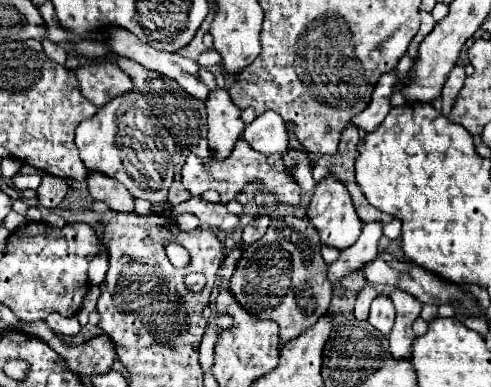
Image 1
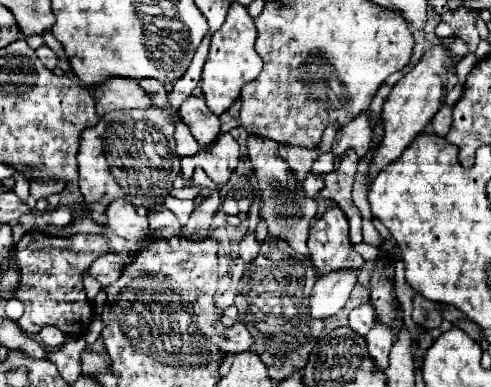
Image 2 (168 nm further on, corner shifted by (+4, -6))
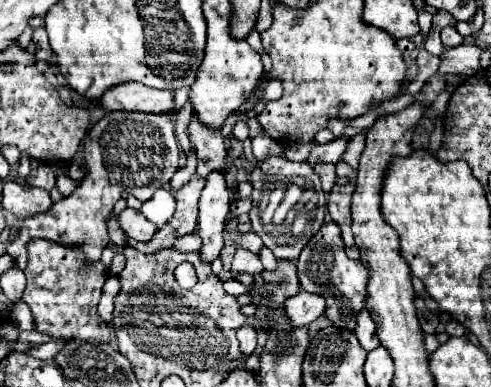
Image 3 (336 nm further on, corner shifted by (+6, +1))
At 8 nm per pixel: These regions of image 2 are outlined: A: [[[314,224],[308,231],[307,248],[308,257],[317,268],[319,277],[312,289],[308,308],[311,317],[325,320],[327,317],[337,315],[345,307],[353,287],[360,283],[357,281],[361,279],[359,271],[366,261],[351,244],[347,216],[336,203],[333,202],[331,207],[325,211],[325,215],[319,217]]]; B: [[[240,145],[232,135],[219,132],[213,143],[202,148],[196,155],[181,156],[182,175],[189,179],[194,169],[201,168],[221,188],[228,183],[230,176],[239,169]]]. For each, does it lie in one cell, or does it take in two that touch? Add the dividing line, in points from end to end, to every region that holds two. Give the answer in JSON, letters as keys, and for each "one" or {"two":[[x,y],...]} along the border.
{"A":{"two":[[360,269],[357,267],[344,267],[331,270],[319,276]]},"B":"one"}

